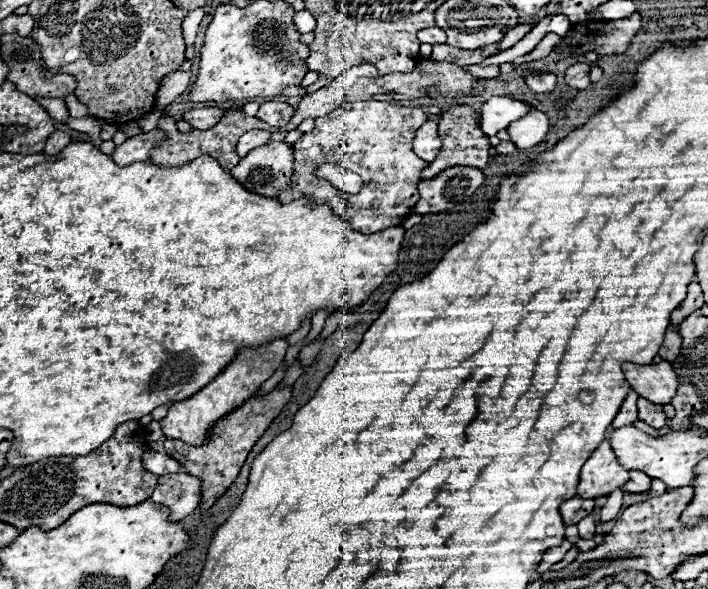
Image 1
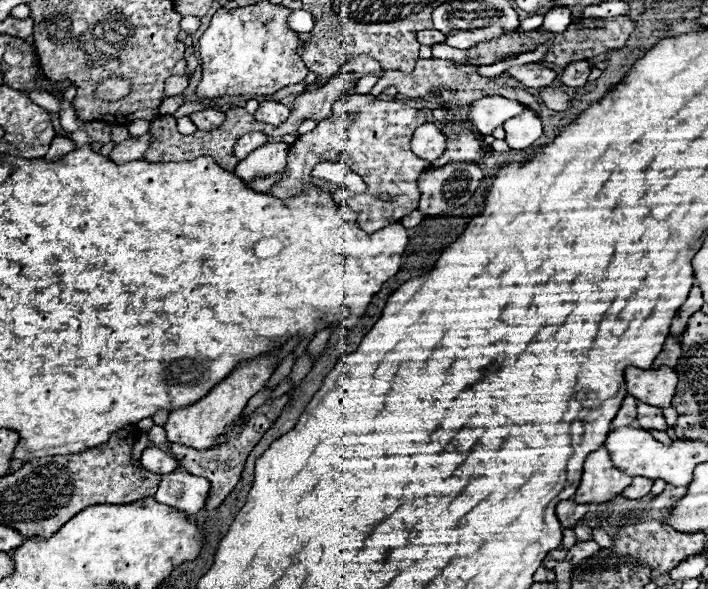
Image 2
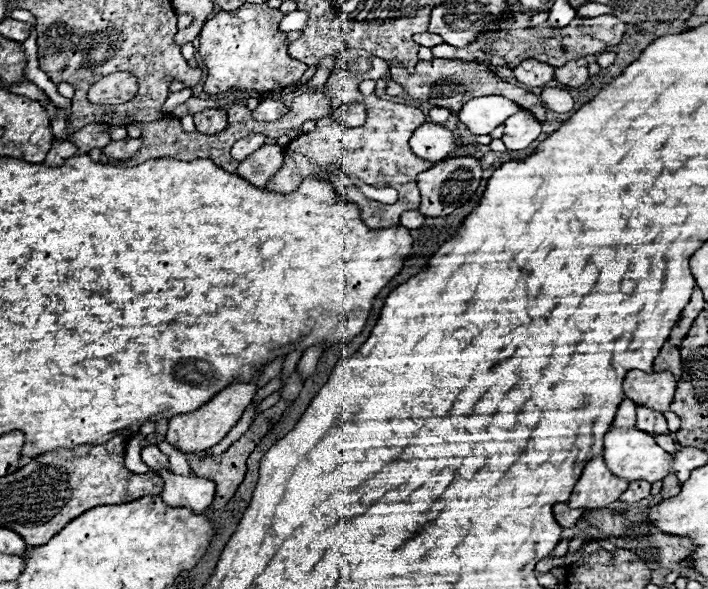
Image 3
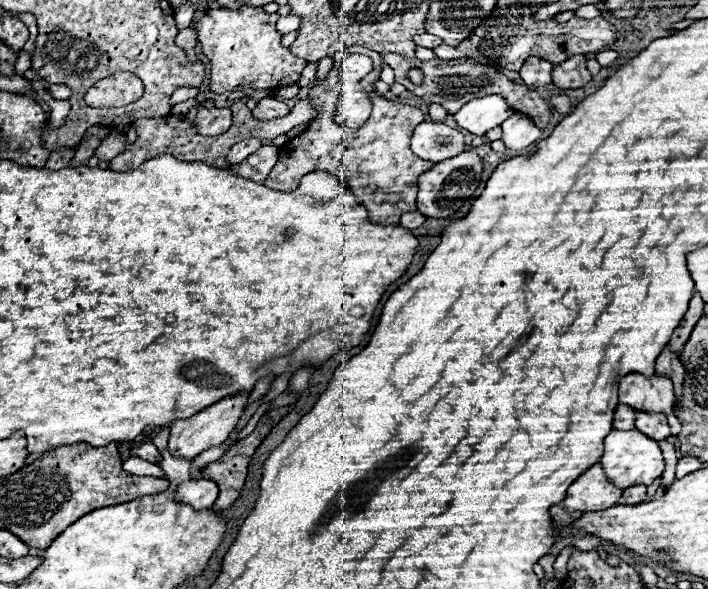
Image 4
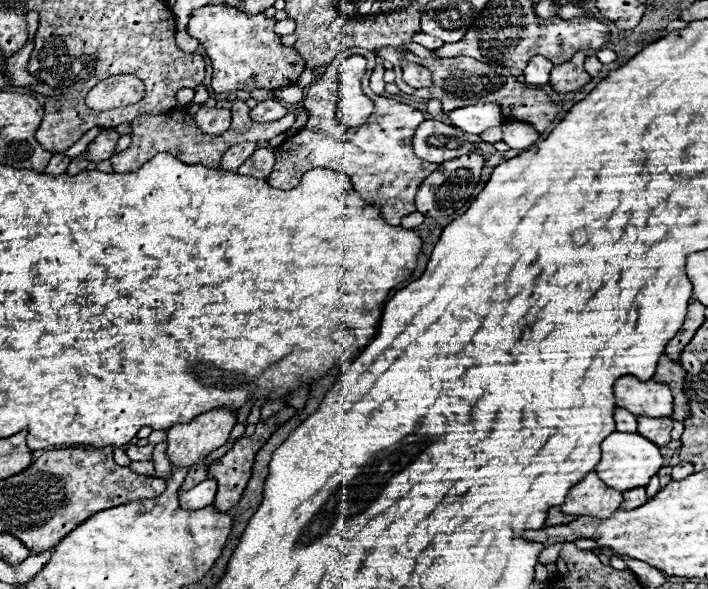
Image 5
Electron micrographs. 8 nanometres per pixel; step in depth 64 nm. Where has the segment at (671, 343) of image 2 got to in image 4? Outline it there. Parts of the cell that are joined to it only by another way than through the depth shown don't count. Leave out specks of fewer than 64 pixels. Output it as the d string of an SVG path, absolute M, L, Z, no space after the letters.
M668 348L662 350L662 354L656 360L656 374L658 376L668 376L674 382L674 394L676 394L676 404L680 402L682 396L682 380L684 380L684 366L680 364L678 356L672 354Z

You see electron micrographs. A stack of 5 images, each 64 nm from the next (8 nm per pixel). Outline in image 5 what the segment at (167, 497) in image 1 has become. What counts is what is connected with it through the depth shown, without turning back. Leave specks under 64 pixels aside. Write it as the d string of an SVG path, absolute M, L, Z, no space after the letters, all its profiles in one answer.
M204 480L188 492L180 494L180 506L184 510L200 510L212 504L216 498L216 480Z

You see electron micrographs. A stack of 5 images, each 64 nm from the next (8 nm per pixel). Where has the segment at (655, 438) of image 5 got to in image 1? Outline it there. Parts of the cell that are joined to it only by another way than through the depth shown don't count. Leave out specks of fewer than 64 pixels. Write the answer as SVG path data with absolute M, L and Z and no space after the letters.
M640 398L638 400L638 420L646 422L652 428L662 428L666 426L666 416L662 412L662 406L658 404L650 404L648 400Z

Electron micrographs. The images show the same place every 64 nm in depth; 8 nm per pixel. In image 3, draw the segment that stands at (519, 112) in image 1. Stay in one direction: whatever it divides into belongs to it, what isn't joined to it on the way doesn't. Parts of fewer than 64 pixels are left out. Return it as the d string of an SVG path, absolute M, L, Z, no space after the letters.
M492 94L492 96L480 96L468 100L460 108L458 118L472 134L482 136L482 134L490 134L496 126L504 124L506 118L510 118L516 112L520 112L520 108L512 100Z

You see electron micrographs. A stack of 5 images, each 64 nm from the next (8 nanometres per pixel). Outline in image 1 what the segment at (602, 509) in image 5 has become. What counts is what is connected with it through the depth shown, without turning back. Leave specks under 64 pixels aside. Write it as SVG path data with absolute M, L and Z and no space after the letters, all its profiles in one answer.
M604 440L582 466L578 496L580 498L608 496L614 490L620 490L628 482L628 478L630 474L616 462L616 456L608 440Z

